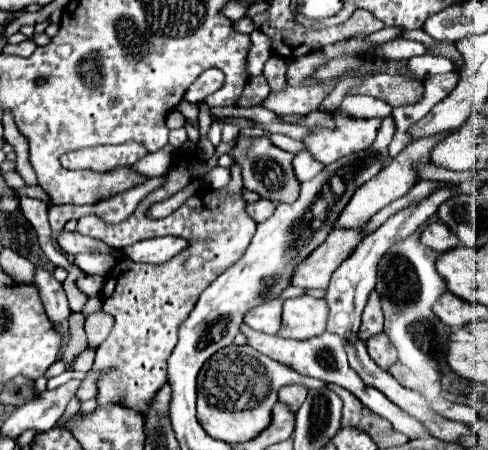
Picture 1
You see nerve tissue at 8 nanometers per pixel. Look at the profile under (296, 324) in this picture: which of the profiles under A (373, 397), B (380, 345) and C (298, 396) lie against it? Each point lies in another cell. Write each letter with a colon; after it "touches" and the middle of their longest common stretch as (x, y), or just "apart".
A: touches (300, 339)
B: apart
C: apart

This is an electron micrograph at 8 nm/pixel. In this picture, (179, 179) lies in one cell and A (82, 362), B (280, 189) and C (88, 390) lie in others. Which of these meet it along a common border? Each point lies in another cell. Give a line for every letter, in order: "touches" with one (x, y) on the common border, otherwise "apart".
A: touches (94, 359)
B: touches (241, 172)
C: touches (99, 379)

